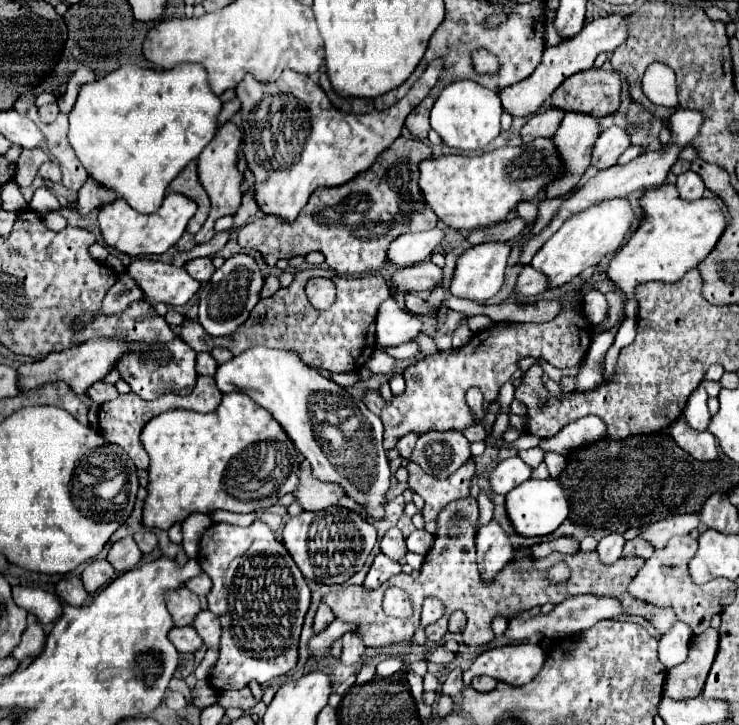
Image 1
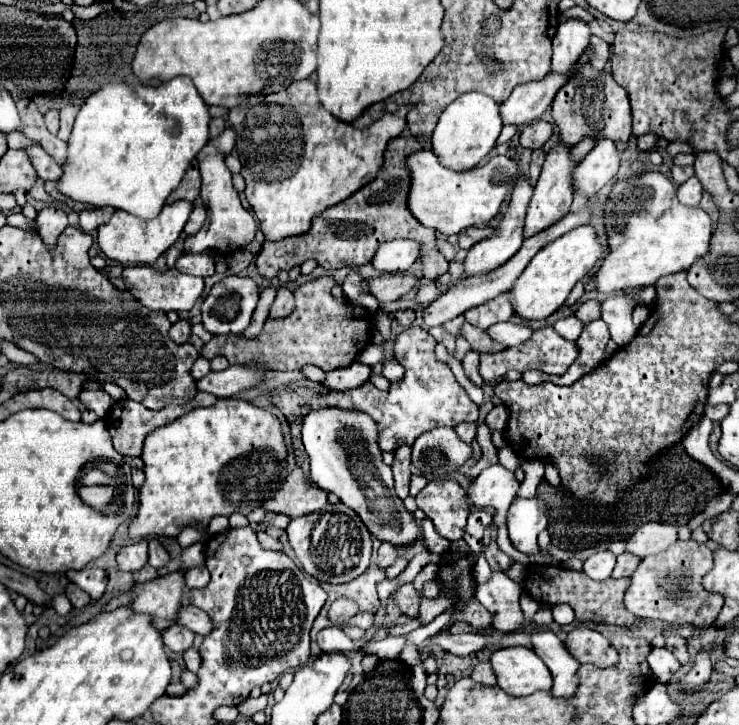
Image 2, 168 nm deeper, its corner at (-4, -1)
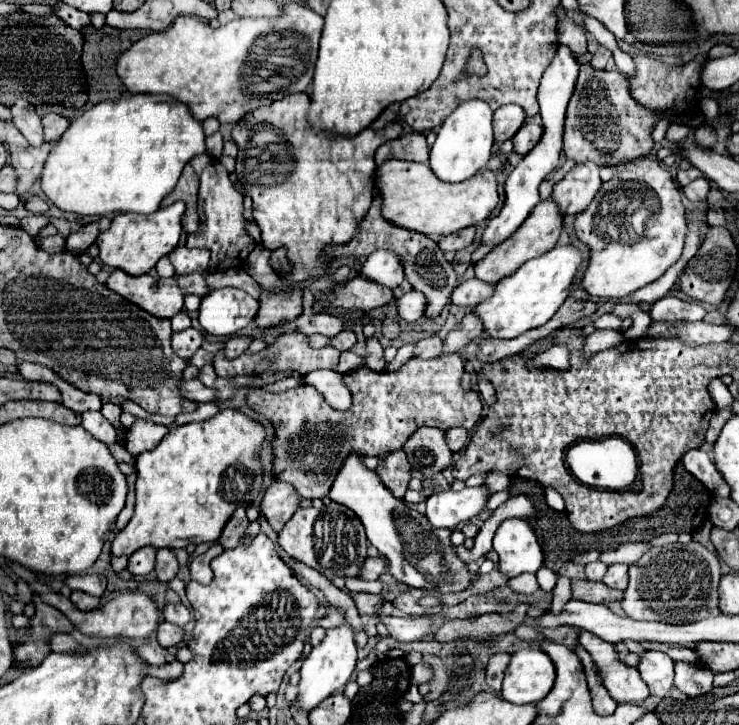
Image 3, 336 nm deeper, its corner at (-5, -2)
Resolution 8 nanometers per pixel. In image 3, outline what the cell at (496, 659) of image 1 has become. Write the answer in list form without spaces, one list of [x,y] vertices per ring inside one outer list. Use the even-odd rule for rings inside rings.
[[[537,647],[519,649],[511,655],[505,671],[501,697],[515,705],[539,703],[555,683],[555,669],[549,657]]]

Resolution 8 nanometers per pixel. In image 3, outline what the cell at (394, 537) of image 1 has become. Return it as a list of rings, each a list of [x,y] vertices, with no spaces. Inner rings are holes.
[[[385,557],[367,559],[365,565],[363,565],[363,571],[361,571],[361,577],[365,581],[377,581],[381,577],[381,573],[385,571],[385,567],[387,567],[387,559]]]

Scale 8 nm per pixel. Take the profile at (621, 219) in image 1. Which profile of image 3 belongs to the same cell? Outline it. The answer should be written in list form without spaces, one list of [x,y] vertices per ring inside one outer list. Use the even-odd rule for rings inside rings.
[[[559,245],[551,249],[549,253],[543,253],[541,257],[535,257],[527,263],[523,263],[513,275],[505,277],[497,287],[493,297],[483,301],[475,307],[475,313],[481,317],[485,331],[491,337],[501,339],[513,339],[523,335],[525,331],[533,327],[545,325],[555,311],[561,307],[561,303],[569,295],[569,287],[583,263],[583,253],[575,245]]]

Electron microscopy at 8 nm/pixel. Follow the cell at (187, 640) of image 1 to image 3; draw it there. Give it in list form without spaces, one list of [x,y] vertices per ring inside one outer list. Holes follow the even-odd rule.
[[[163,621],[163,623],[159,625],[159,629],[157,629],[157,641],[159,641],[159,645],[165,647],[165,649],[179,645],[179,643],[183,641],[183,635],[185,635],[185,633],[183,633],[181,627],[171,625],[171,623],[167,623],[167,621]]]

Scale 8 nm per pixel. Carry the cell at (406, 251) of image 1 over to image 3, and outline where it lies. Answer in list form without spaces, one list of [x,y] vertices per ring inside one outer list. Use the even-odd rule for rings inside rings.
[[[381,249],[381,251],[371,253],[367,257],[367,261],[363,263],[361,275],[371,281],[377,281],[381,285],[387,285],[391,289],[401,285],[401,281],[405,279],[401,257],[389,249]]]

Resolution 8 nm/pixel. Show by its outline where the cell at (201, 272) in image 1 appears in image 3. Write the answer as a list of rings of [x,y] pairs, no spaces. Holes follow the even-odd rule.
[[[177,247],[177,249],[173,249],[173,253],[169,253],[169,259],[171,259],[177,275],[205,273],[209,269],[209,251],[207,249]]]

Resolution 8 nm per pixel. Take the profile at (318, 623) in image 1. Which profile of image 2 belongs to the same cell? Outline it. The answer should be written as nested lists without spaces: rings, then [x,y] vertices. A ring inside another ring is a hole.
[[[340,598],[336,600],[332,606],[330,606],[330,612],[328,612],[328,618],[334,622],[334,624],[344,624],[348,622],[354,614],[358,614],[358,604],[350,598]]]

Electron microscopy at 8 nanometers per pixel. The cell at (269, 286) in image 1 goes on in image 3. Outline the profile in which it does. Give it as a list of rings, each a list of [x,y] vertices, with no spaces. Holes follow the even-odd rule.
[[[231,337],[227,343],[225,343],[225,355],[227,357],[239,357],[241,353],[247,351],[247,347],[251,345],[251,337]]]

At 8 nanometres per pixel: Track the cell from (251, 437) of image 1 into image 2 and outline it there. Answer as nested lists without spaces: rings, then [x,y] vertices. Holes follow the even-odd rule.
[[[222,398],[218,400],[214,406],[210,408],[198,408],[198,410],[192,410],[188,412],[186,416],[174,420],[172,424],[168,426],[162,426],[158,428],[156,432],[152,432],[146,442],[144,442],[144,452],[142,452],[142,460],[144,460],[144,474],[146,474],[146,480],[138,492],[138,514],[136,518],[130,522],[128,526],[128,536],[130,540],[140,540],[140,538],[146,538],[146,536],[166,536],[166,538],[178,538],[178,532],[184,528],[184,526],[194,526],[198,530],[206,530],[210,520],[214,516],[230,516],[232,512],[242,512],[242,514],[250,514],[254,508],[262,506],[264,500],[272,498],[276,488],[282,484],[282,480],[286,480],[286,448],[284,448],[284,438],[282,438],[282,430],[280,430],[280,422],[276,416],[272,416],[270,412],[262,410],[262,408],[256,408],[244,400],[234,400],[234,398]]]

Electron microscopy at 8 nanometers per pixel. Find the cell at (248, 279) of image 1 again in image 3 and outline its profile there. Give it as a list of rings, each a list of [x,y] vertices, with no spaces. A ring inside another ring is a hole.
[[[233,287],[213,291],[201,299],[199,323],[201,327],[219,337],[229,337],[241,331],[259,311],[259,301],[249,293]]]

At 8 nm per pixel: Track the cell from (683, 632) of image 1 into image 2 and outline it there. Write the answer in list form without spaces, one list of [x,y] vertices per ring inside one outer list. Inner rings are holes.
[[[652,648],[652,652],[648,654],[646,660],[648,660],[648,666],[650,666],[656,682],[662,682],[662,684],[668,684],[668,680],[680,670],[678,660],[666,648]]]

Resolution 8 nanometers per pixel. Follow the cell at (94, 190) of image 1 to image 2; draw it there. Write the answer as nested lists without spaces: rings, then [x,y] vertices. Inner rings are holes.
[[[94,208],[94,210],[82,210],[80,212],[80,228],[84,232],[92,232],[98,226],[104,224],[104,210],[112,210],[112,208]]]

